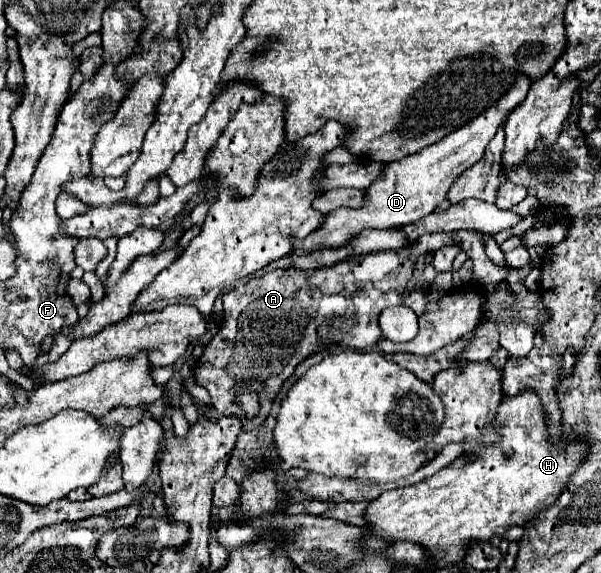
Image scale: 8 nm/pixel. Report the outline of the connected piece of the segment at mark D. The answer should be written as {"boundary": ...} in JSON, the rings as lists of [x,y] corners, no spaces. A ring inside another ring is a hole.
{"boundary":[[[521,75],[515,79],[511,89],[495,103],[487,113],[481,113],[471,121],[471,125],[463,125],[463,129],[457,129],[455,133],[449,133],[439,141],[439,145],[429,145],[427,149],[421,149],[419,153],[413,153],[411,157],[405,157],[403,161],[393,161],[391,165],[383,167],[383,177],[379,177],[369,189],[367,189],[367,203],[359,209],[343,207],[335,209],[325,217],[323,227],[313,231],[303,241],[293,241],[299,249],[313,249],[315,245],[345,245],[351,237],[359,235],[363,229],[393,229],[393,227],[405,227],[421,217],[433,213],[443,201],[453,185],[453,181],[465,173],[469,167],[473,167],[477,161],[483,159],[485,149],[489,141],[495,137],[497,129],[505,123],[511,109],[515,109],[519,103],[525,101],[527,89],[531,85],[531,79]]]}

